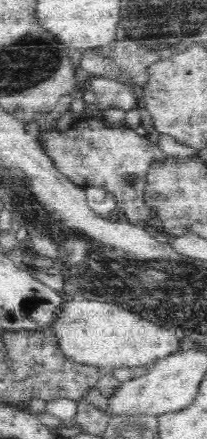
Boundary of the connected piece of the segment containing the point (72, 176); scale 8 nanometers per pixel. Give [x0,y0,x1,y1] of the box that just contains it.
[44,118,169,225]

